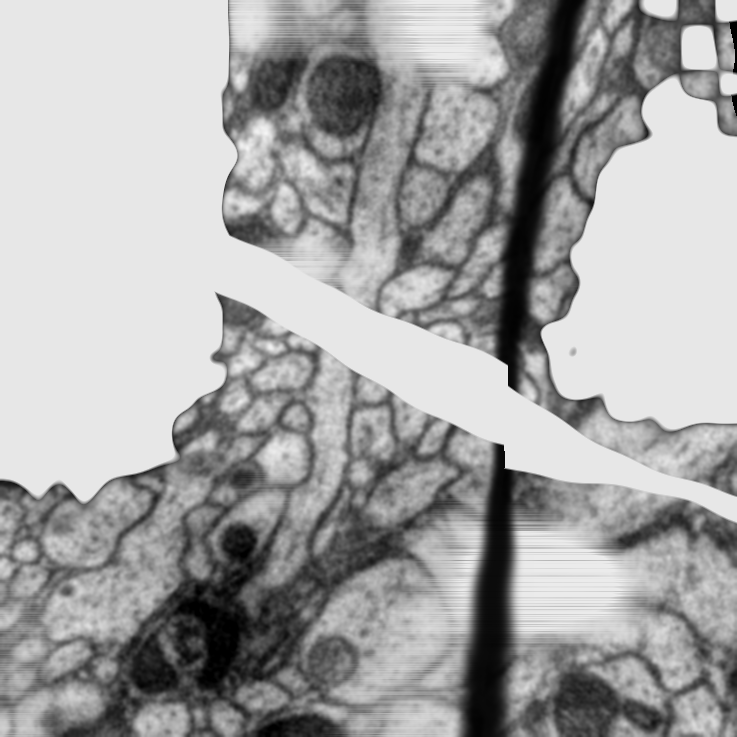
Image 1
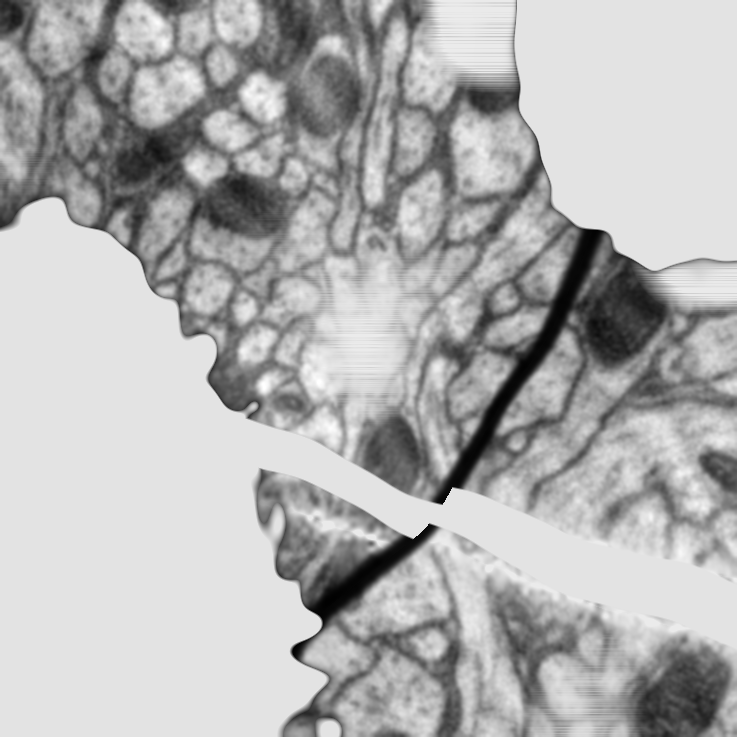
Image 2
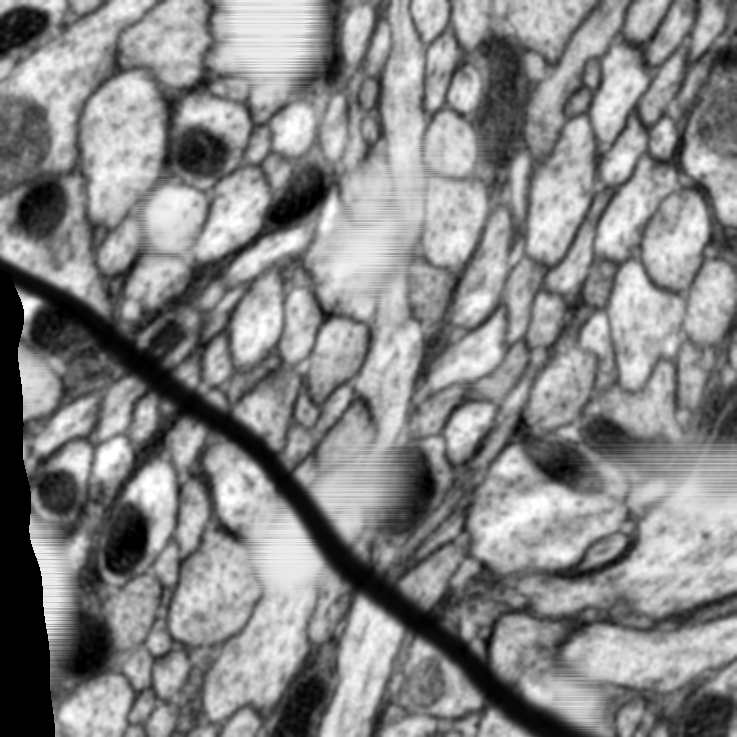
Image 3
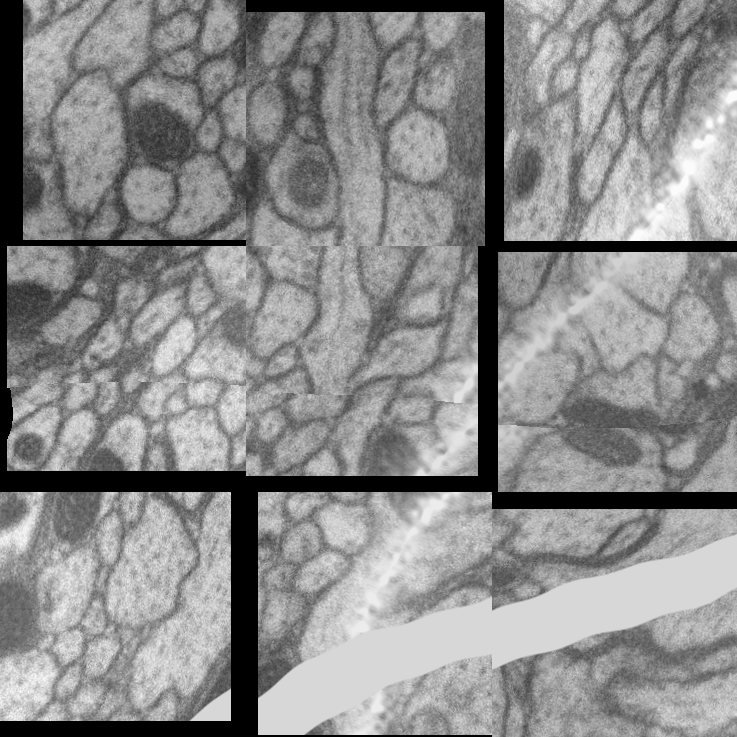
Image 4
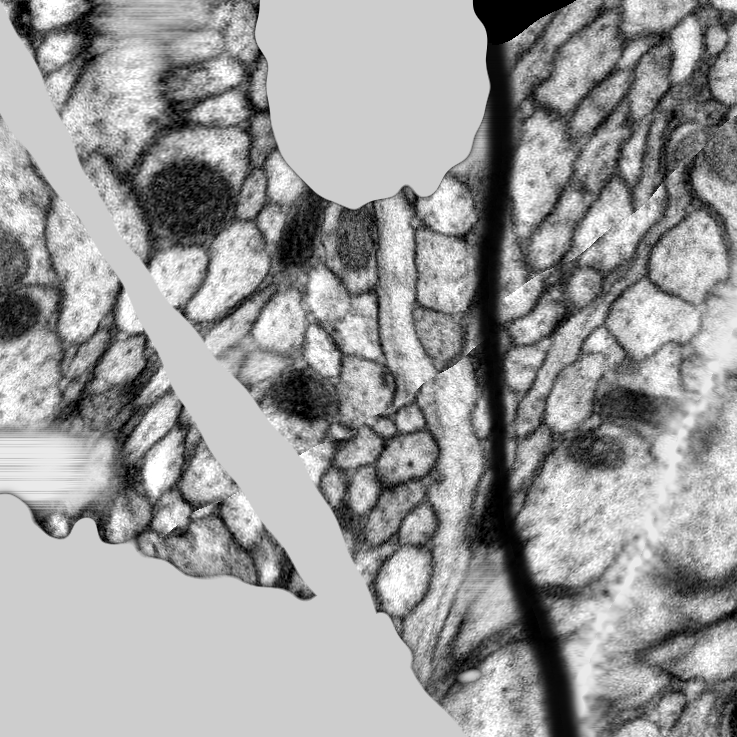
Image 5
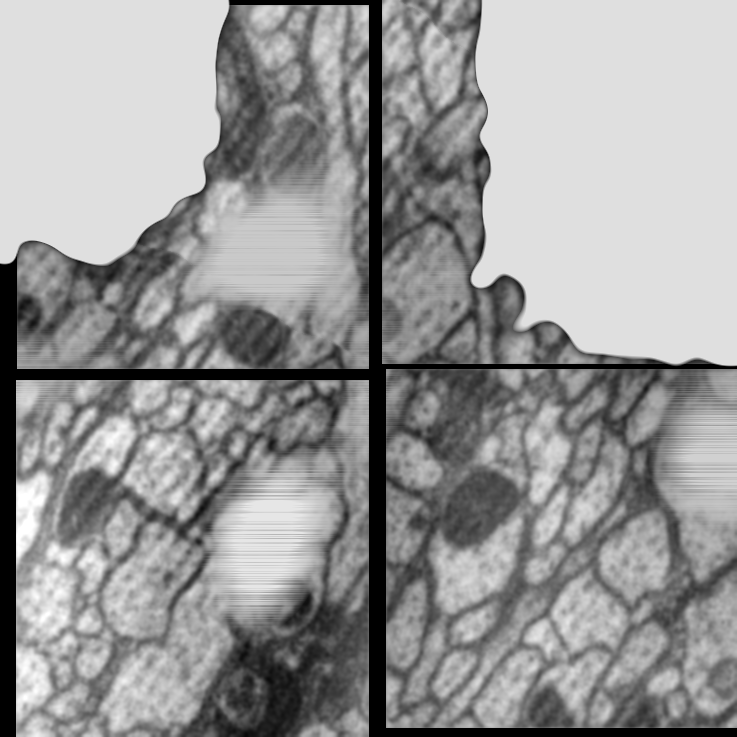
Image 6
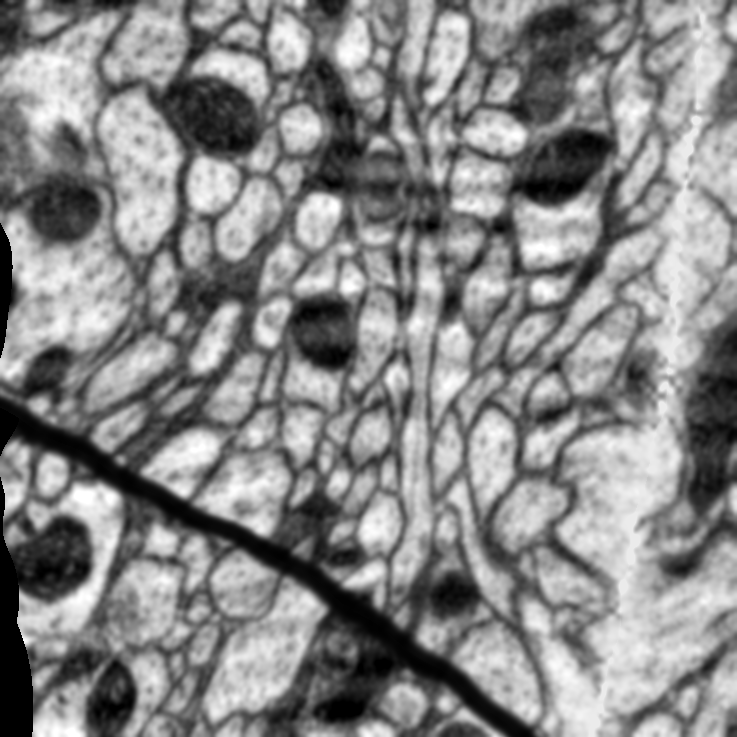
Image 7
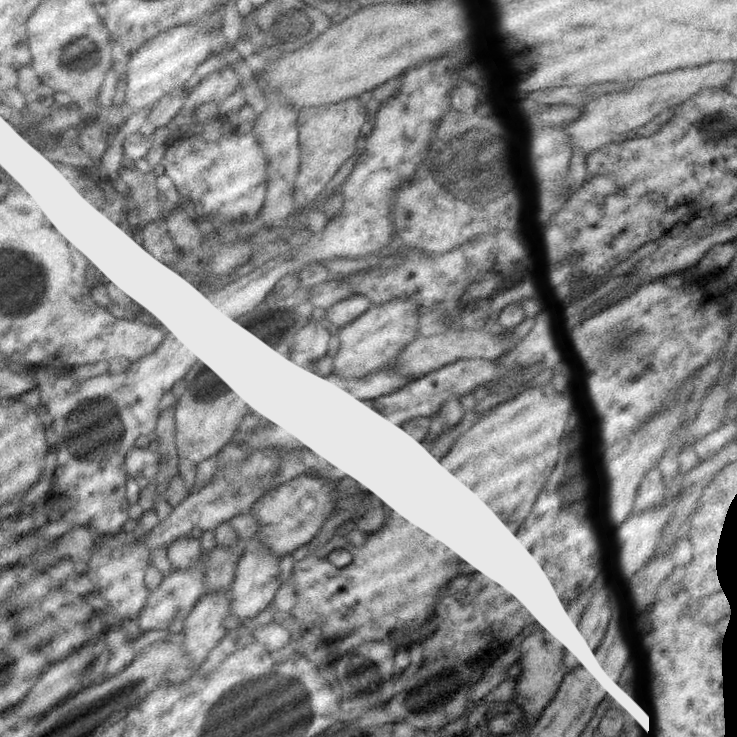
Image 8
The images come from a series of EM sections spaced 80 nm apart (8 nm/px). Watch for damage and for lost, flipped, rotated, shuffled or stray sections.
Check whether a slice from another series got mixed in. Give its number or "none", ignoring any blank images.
8

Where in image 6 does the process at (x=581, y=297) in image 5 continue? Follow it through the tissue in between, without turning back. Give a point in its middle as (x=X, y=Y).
(x=538, y=570)

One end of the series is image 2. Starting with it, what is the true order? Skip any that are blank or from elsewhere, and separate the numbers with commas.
2, 7, 6, 1, 5, 4, 3

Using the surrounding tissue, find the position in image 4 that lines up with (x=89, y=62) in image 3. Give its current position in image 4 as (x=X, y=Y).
(x=62, y=61)

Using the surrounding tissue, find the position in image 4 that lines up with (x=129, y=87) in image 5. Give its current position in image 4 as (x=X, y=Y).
(x=125, y=29)

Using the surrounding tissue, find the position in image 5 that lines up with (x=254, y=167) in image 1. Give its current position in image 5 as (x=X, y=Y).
(x=285, y=320)

